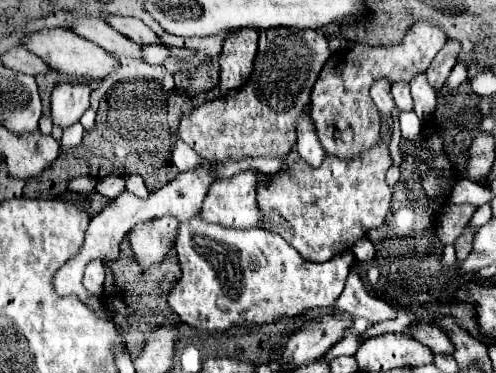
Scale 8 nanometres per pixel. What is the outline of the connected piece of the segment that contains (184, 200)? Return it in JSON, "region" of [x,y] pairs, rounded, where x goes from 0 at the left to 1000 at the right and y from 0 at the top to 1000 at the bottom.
{"region":[[[397,445],[389,456],[377,456],[377,461],[365,461],[353,483],[345,483],[341,493],[333,493],[329,504],[321,504],[317,515],[304,515],[296,531],[276,531],[272,520],[264,515],[248,515],[240,520],[236,531],[228,531],[196,579],[188,579],[179,611],[175,611],[175,633],[171,633],[171,654],[167,654],[167,670],[159,676],[159,686],[151,686],[143,702],[135,702],[115,735],[111,735],[111,777],[123,788],[123,794],[135,794],[135,788],[151,788],[159,794],[167,815],[171,815],[181,831],[206,828],[208,815],[202,804],[202,791],[181,791],[167,761],[163,761],[163,745],[167,745],[167,724],[171,713],[200,692],[200,697],[236,697],[240,692],[240,660],[248,649],[248,638],[260,627],[260,617],[280,601],[280,595],[296,595],[313,579],[353,579],[361,584],[361,595],[377,595],[385,590],[385,579],[397,579],[401,563],[405,563],[405,547],[409,547],[409,531],[421,509],[421,499],[438,483],[433,461],[429,461],[429,445]]]}

